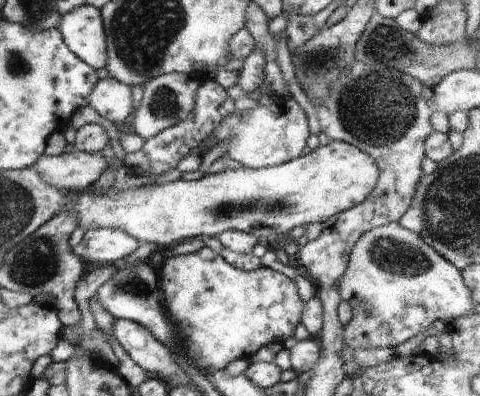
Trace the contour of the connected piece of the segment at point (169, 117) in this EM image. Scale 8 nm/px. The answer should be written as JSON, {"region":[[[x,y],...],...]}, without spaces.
{"region":[[[165,73],[149,79],[143,86],[143,97],[138,108],[133,110],[135,133],[145,140],[151,139],[162,130],[184,121],[193,112],[198,85],[189,75]]]}

